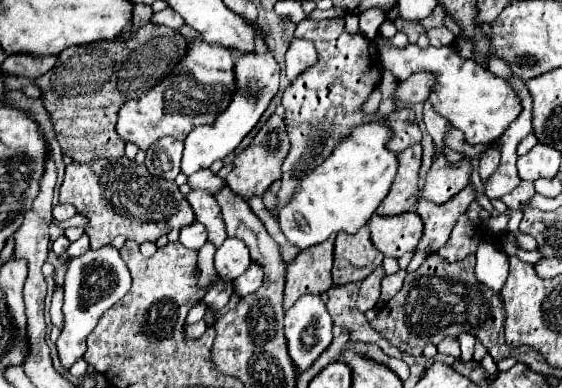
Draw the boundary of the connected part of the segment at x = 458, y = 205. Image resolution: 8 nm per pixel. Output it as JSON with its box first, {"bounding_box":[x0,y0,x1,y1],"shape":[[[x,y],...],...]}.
{"bounding_box":[416,183,476,253],"shape":[[[468,183],[468,187],[460,191],[460,195],[454,195],[448,203],[442,205],[428,203],[428,199],[420,199],[416,211],[422,217],[424,235],[418,243],[418,249],[436,253],[448,241],[448,235],[456,225],[456,219],[466,213],[468,205],[474,199],[476,199],[476,187],[472,183]]]}

